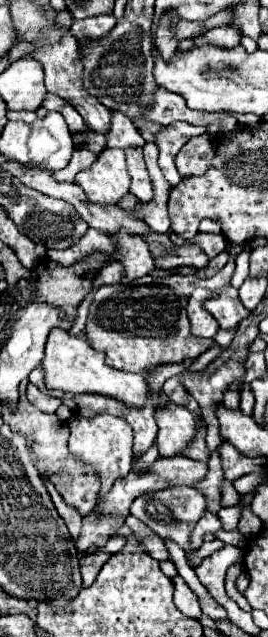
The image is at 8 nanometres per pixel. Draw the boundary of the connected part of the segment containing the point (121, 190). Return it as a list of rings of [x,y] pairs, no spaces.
[[[105,149],[99,153],[93,169],[77,173],[75,181],[93,205],[119,205],[119,201],[129,193],[131,177],[125,167],[125,153],[121,149]]]

